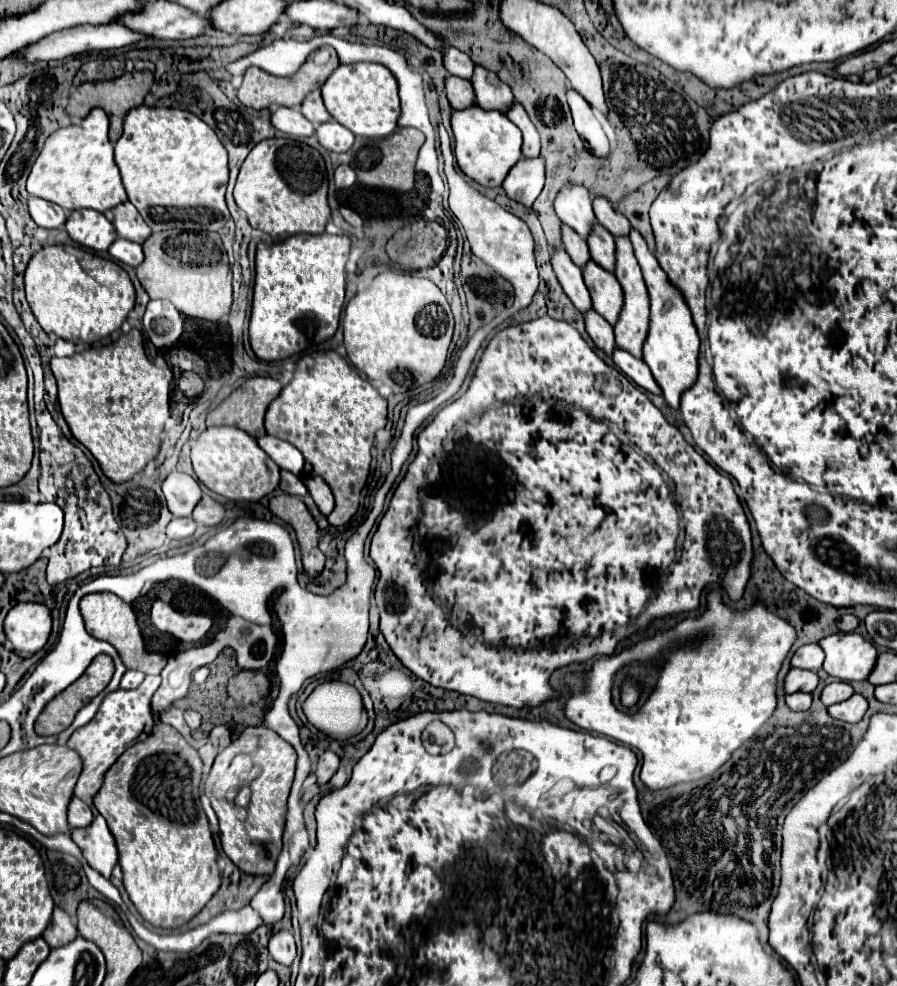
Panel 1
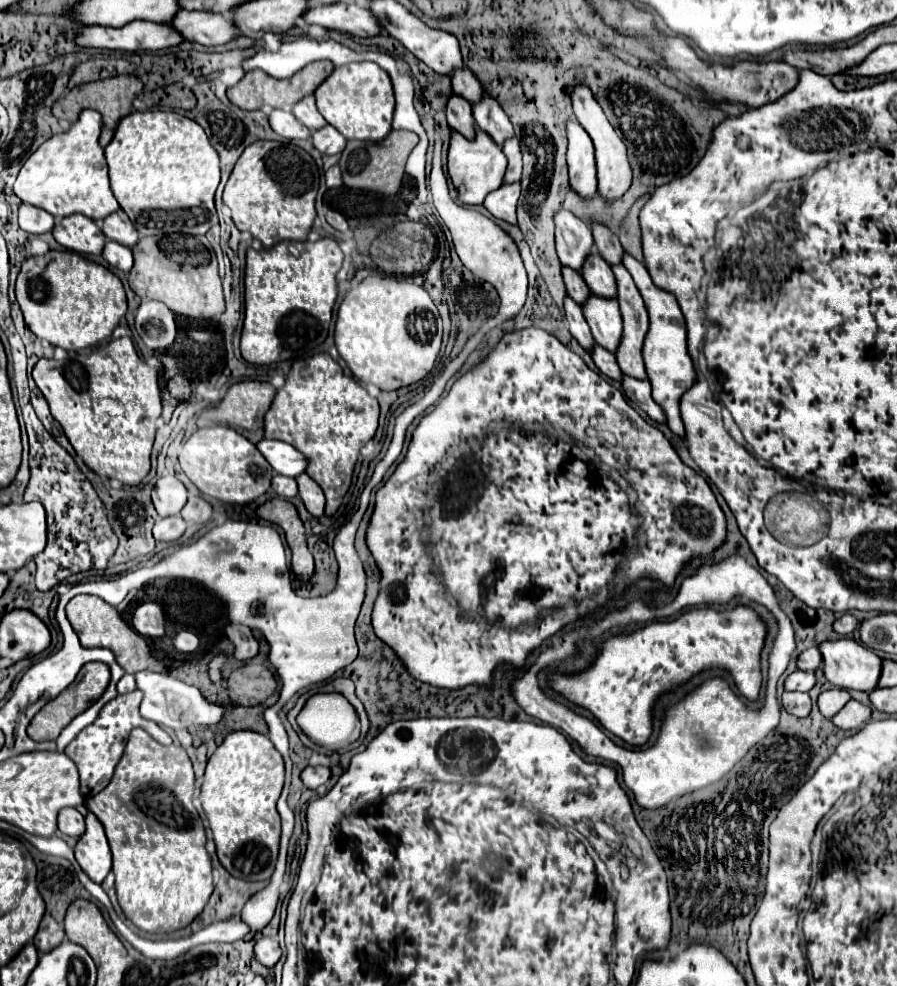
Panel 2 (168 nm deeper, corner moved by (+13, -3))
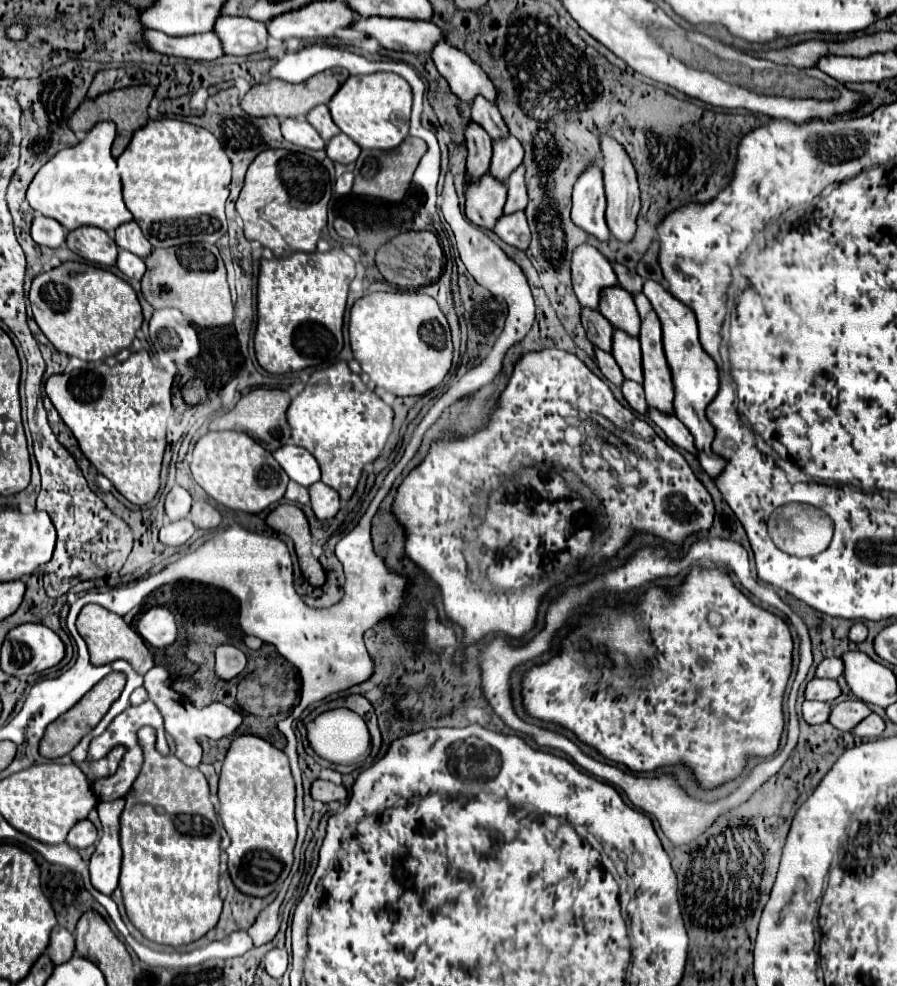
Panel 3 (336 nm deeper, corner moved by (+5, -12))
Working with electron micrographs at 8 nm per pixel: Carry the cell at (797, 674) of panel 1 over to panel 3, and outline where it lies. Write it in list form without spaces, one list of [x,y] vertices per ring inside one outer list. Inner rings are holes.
[[[814,678],[806,686],[806,700],[822,700],[822,702],[832,702],[840,696],[840,686],[836,680],[822,680]]]

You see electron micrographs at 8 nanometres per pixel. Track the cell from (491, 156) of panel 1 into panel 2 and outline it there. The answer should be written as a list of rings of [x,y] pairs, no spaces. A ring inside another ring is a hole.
[[[476,129],[476,139],[464,139],[458,131],[450,131],[450,147],[448,147],[448,175],[458,191],[458,199],[466,205],[480,205],[484,197],[502,185],[506,171],[506,159],[502,147],[492,143],[484,131]]]

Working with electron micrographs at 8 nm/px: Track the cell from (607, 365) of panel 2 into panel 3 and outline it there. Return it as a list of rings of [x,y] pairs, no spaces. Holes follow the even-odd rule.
[[[626,380],[626,382],[622,384],[622,394],[624,394],[626,402],[630,404],[630,408],[632,408],[634,412],[638,412],[638,414],[642,414],[642,416],[648,414],[648,404],[646,404],[646,398],[644,398],[644,388],[642,388],[640,384]]]

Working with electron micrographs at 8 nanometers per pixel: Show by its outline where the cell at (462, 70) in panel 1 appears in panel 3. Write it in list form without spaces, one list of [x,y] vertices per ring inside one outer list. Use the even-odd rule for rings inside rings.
[[[476,96],[476,100],[472,102],[472,120],[480,124],[488,132],[488,136],[492,136],[492,140],[500,140],[510,134],[496,104],[488,102],[482,96]]]

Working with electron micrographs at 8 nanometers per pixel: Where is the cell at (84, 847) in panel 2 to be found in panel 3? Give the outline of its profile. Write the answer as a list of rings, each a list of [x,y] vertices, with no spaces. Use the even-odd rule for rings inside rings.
[[[124,798],[114,802],[100,802],[98,814],[102,822],[102,838],[90,858],[92,886],[104,894],[112,894],[120,876],[120,812],[124,810]]]

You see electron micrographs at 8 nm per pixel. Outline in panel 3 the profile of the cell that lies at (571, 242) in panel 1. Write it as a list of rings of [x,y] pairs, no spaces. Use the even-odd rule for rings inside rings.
[[[584,308],[582,310],[582,326],[588,334],[588,340],[596,348],[600,348],[604,352],[612,352],[612,330],[614,328],[610,326],[610,322],[604,316],[600,316],[598,310]]]

